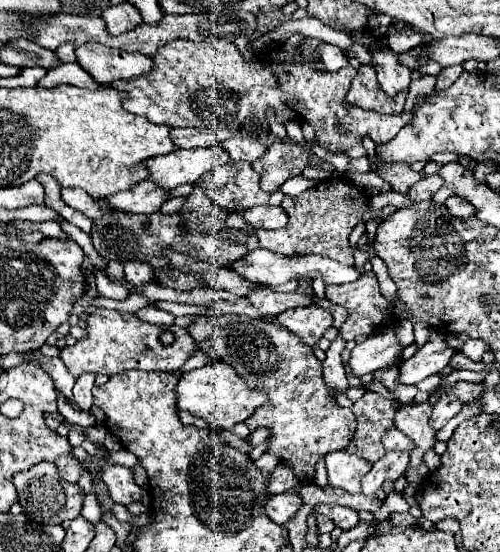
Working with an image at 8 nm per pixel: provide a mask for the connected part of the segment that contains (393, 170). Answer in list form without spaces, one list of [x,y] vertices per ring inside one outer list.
[[[376,159],[376,171],[378,175],[388,181],[392,185],[394,191],[406,195],[410,191],[410,185],[414,185],[420,175],[418,173],[412,173],[412,169],[408,165],[380,165],[380,161]]]

